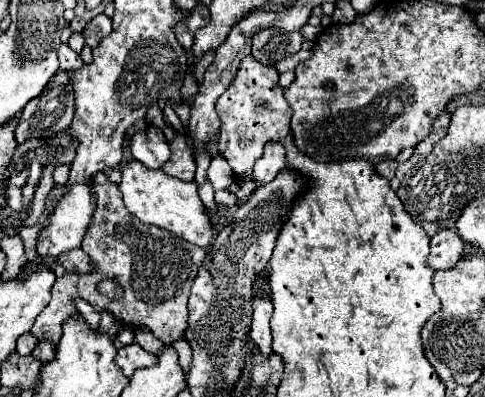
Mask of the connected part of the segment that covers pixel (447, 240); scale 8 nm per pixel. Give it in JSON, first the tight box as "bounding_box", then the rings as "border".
{"bounding_box":[427,228,463,270],"border":[[[445,228],[439,230],[431,238],[431,254],[427,258],[427,266],[433,270],[449,270],[453,268],[463,254],[463,240],[455,230]]]}

